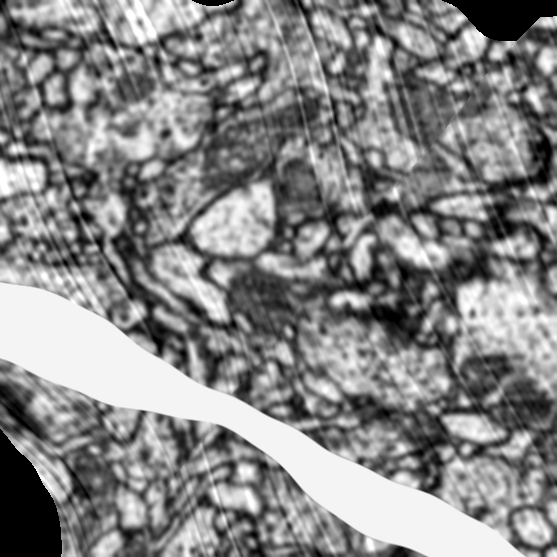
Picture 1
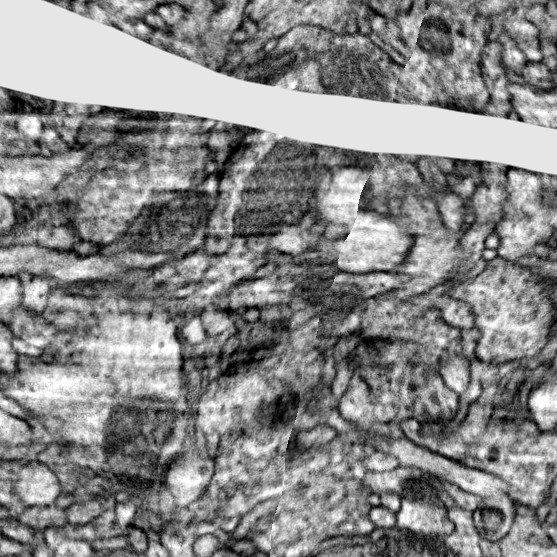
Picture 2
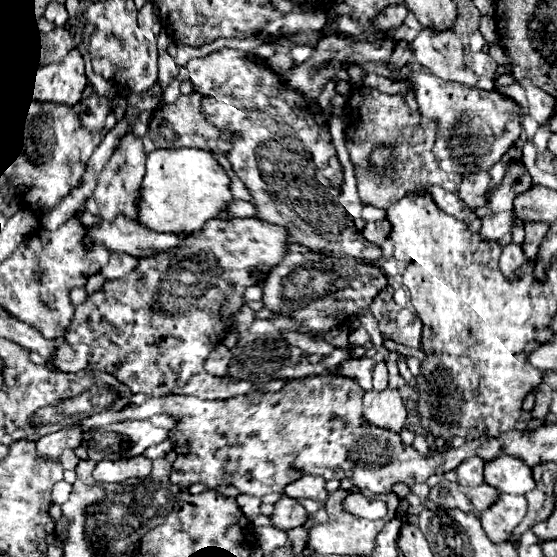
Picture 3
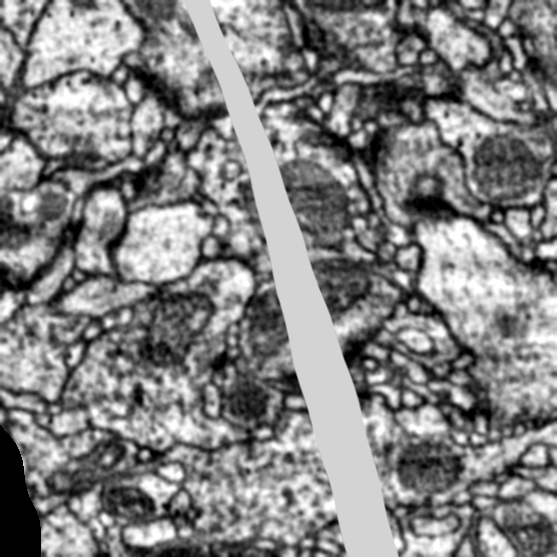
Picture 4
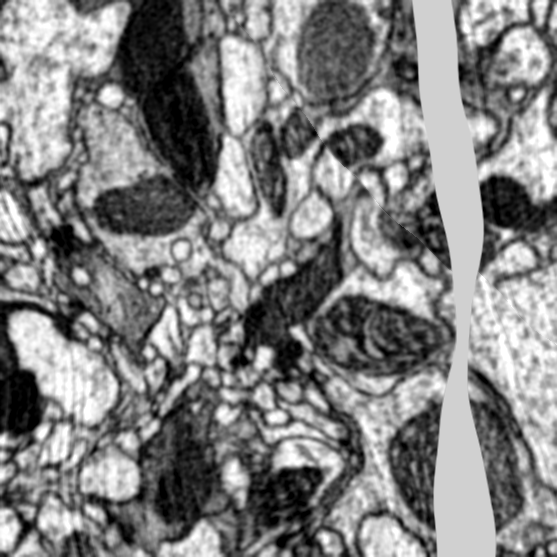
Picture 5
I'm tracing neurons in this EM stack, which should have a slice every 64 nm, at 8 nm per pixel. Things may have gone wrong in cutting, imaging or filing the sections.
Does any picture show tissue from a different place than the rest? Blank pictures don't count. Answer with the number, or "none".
5

